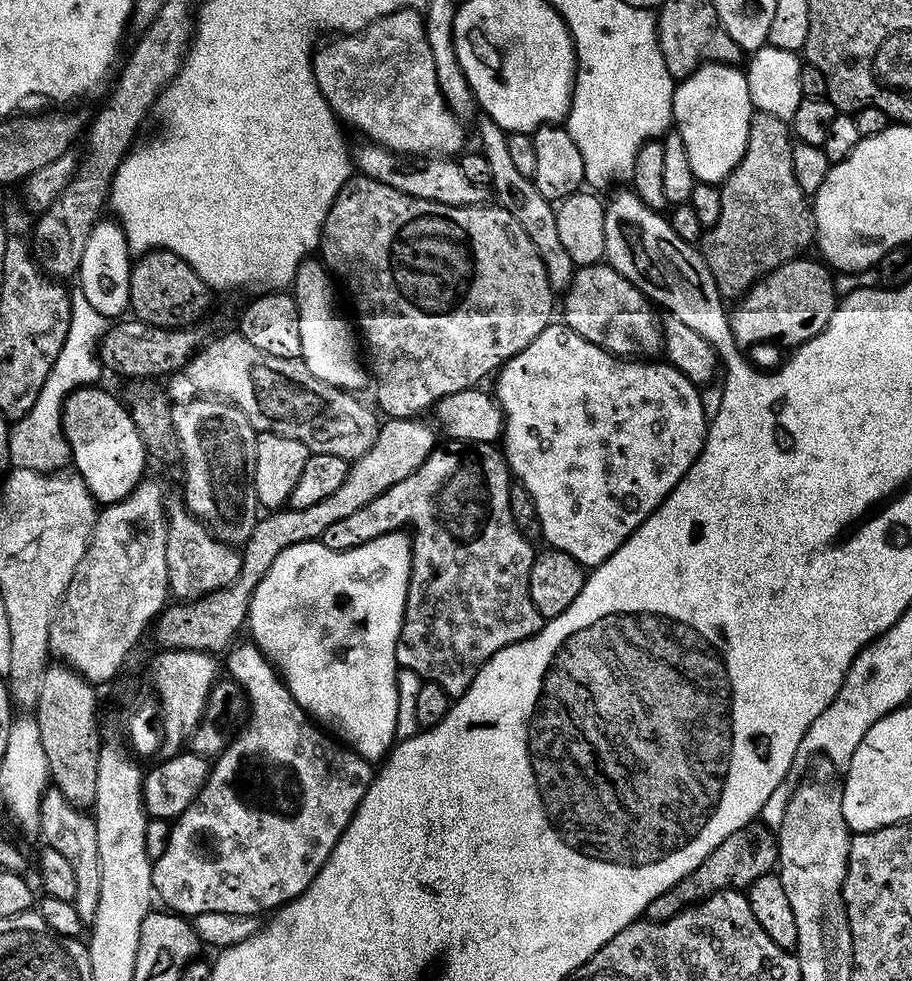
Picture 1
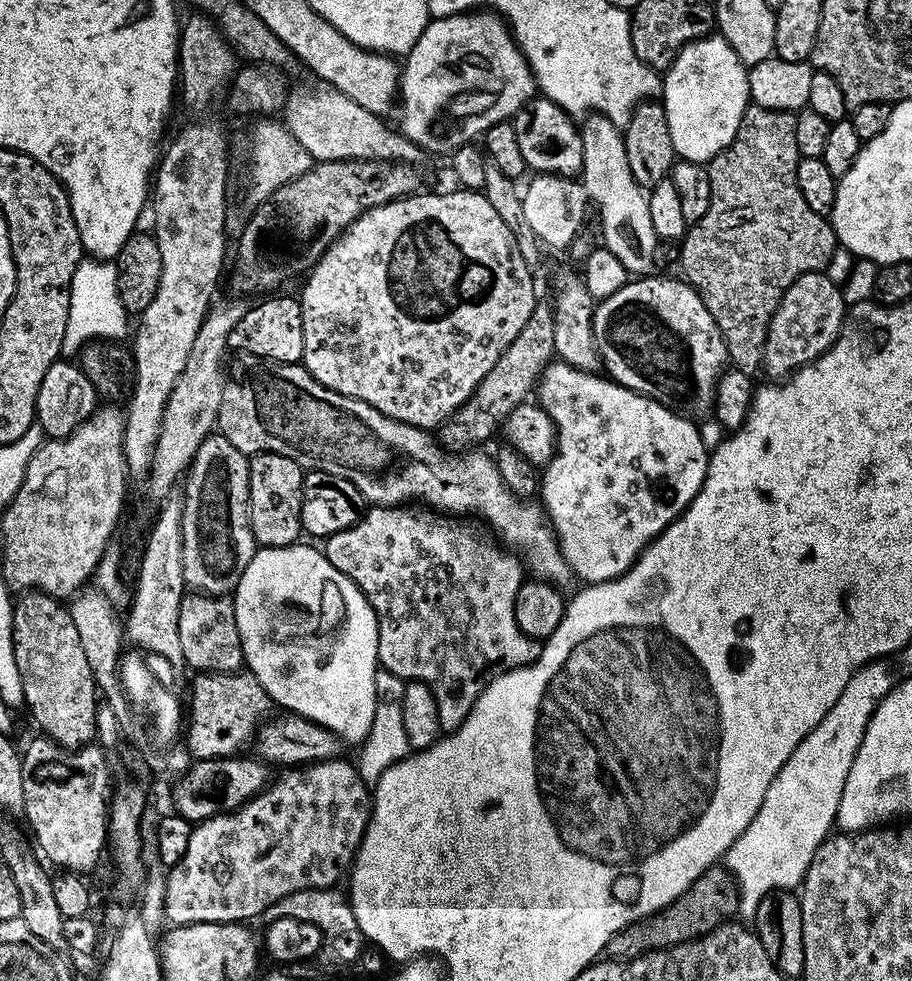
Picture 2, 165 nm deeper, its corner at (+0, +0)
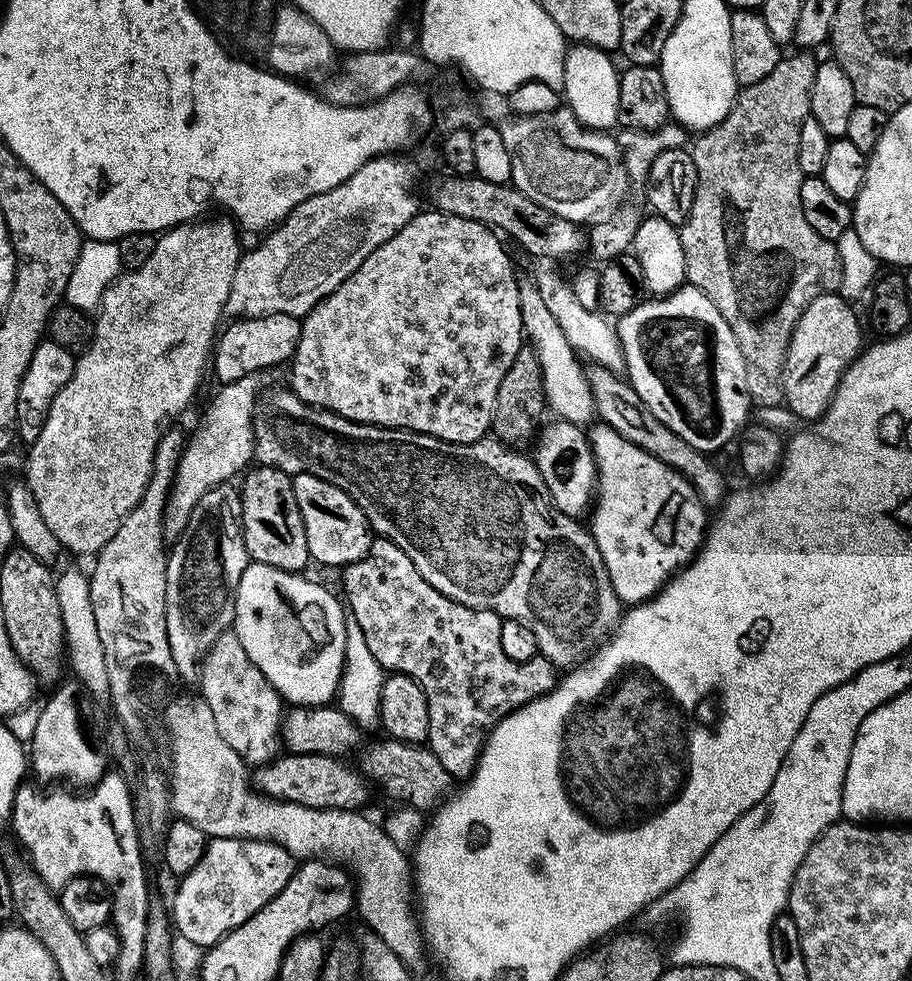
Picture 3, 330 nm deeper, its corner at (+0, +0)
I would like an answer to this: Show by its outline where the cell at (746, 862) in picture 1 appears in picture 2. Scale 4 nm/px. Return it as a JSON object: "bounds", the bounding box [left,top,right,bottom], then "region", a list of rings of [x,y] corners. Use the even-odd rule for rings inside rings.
{"bounds":[606,866,740,960],"region":[[[713,866],[706,869],[688,887],[687,892],[681,894],[674,902],[670,902],[654,914],[635,920],[633,924],[614,934],[614,938],[610,938],[606,952],[609,957],[618,960],[632,960],[643,952],[653,952],[687,940],[697,940],[720,924],[729,923],[730,918],[735,917],[739,911],[740,891],[736,889],[736,879],[727,867]]]}

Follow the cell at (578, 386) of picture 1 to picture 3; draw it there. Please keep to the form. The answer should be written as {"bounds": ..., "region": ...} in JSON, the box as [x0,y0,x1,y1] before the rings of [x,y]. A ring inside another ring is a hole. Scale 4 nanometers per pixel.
{"bounds":[590,423,710,605],"region":[[[593,423],[590,439],[598,481],[590,531],[621,605],[640,604],[655,596],[699,552],[710,516],[683,474],[622,438],[609,424]]]}

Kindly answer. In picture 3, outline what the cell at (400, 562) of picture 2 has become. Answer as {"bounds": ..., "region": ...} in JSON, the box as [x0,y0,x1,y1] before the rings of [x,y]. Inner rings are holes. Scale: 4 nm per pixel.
{"bounds":[342,538,558,778],"region":[[[383,538],[373,539],[372,545],[368,548],[368,553],[358,562],[343,565],[343,572],[344,596],[342,595],[342,600],[350,613],[350,620],[362,630],[362,635],[369,647],[370,654],[384,670],[392,674],[408,675],[414,682],[421,685],[421,690],[426,696],[427,709],[429,710],[429,734],[426,747],[434,754],[434,758],[438,758],[438,762],[442,762],[442,767],[454,778],[467,778],[472,775],[473,770],[476,769],[476,762],[480,758],[480,751],[484,749],[484,741],[488,739],[488,735],[492,732],[492,727],[498,721],[509,716],[516,708],[521,708],[523,704],[529,704],[534,698],[547,696],[548,692],[556,685],[558,669],[545,656],[537,654],[526,662],[514,662],[514,658],[506,658],[506,654],[502,651],[501,616],[494,614],[490,610],[478,610],[470,606],[456,604],[450,598],[446,598],[446,594],[434,590],[434,586],[430,586],[430,582],[426,582],[426,578],[422,578],[422,574],[418,574],[418,566],[414,566],[414,562],[410,562],[410,558],[406,558],[406,554],[402,554],[402,550],[394,542]]]}

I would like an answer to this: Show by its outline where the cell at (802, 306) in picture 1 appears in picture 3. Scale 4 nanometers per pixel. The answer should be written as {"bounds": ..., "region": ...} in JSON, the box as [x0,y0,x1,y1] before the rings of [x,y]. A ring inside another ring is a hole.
{"bounds":[778,292,862,422],"region":[[[824,292],[814,298],[810,306],[806,306],[802,318],[798,318],[794,326],[778,387],[784,391],[786,407],[793,412],[797,421],[815,422],[824,415],[844,371],[862,351],[860,320],[852,308],[853,305],[839,294]]]}

